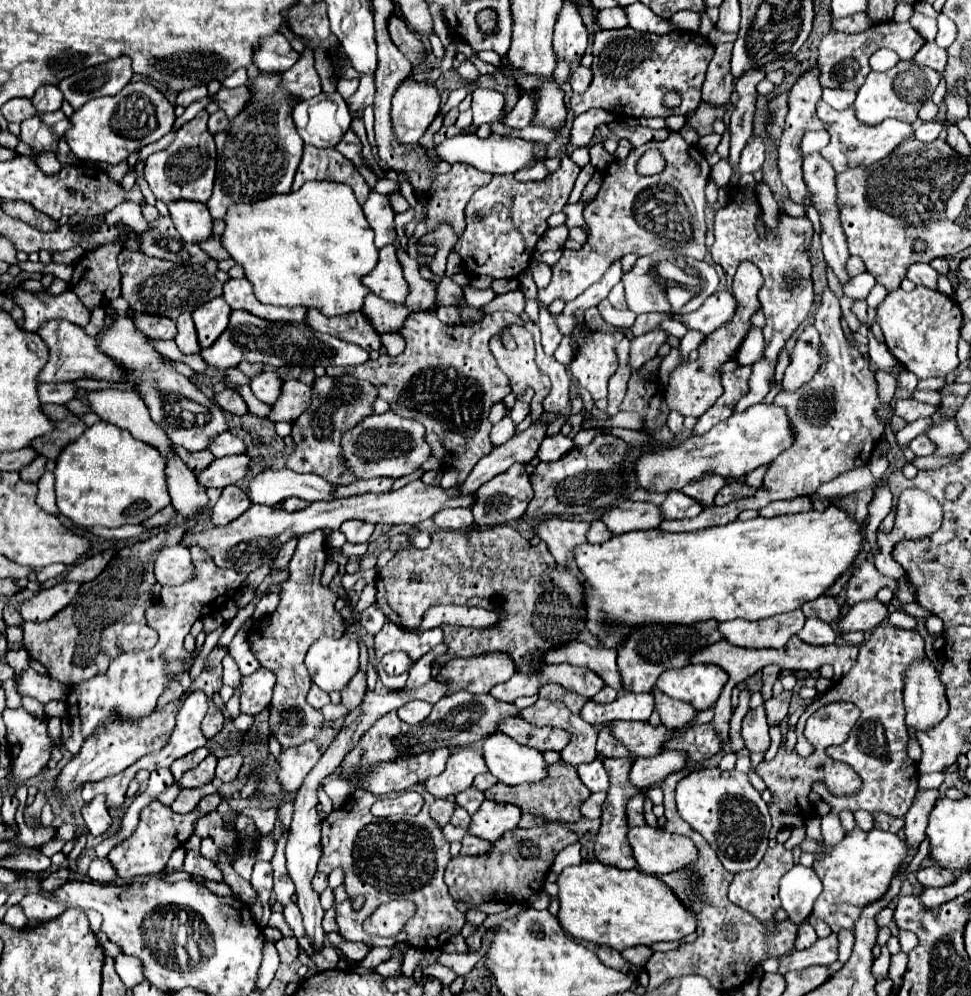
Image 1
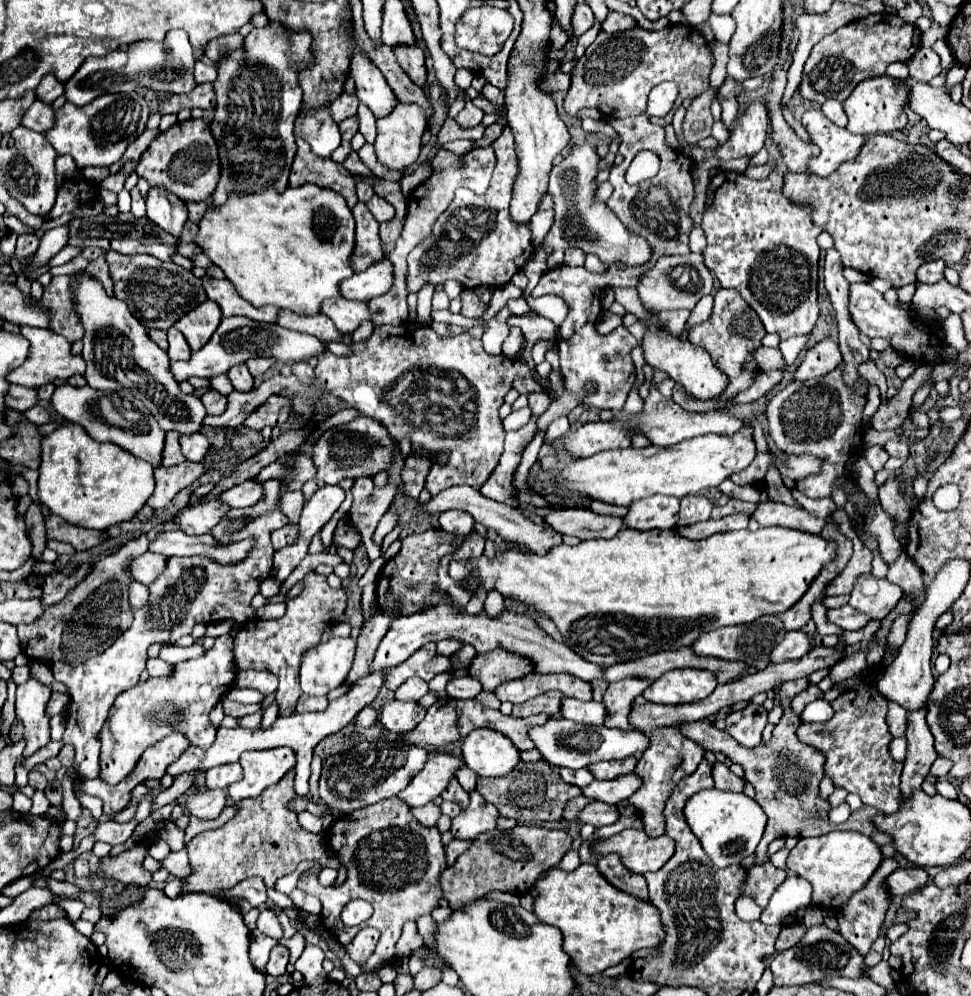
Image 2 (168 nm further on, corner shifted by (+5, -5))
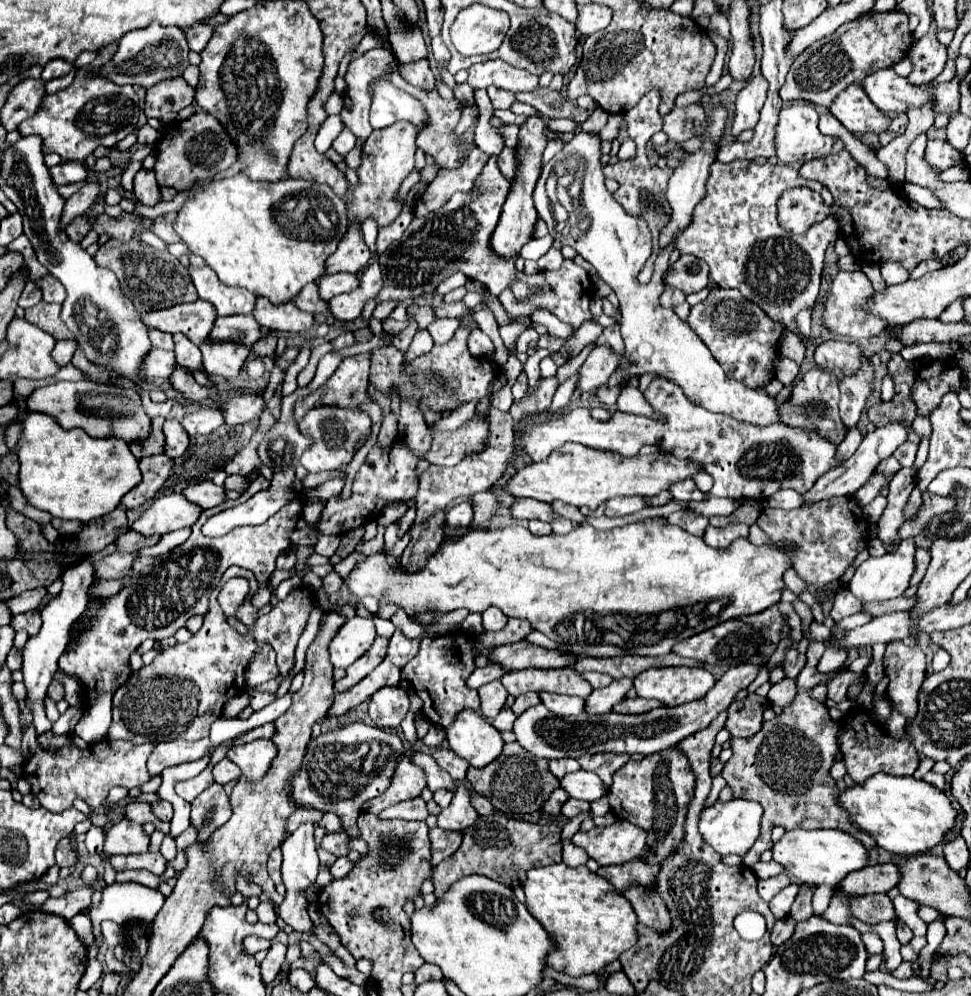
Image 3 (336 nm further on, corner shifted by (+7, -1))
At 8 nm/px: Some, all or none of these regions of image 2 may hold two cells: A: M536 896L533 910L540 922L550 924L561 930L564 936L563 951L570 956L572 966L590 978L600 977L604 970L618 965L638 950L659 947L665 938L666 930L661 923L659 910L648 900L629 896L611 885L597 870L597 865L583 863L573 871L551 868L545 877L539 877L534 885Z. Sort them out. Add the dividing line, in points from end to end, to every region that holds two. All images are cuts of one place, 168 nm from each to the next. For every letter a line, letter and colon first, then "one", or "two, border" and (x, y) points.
A: one

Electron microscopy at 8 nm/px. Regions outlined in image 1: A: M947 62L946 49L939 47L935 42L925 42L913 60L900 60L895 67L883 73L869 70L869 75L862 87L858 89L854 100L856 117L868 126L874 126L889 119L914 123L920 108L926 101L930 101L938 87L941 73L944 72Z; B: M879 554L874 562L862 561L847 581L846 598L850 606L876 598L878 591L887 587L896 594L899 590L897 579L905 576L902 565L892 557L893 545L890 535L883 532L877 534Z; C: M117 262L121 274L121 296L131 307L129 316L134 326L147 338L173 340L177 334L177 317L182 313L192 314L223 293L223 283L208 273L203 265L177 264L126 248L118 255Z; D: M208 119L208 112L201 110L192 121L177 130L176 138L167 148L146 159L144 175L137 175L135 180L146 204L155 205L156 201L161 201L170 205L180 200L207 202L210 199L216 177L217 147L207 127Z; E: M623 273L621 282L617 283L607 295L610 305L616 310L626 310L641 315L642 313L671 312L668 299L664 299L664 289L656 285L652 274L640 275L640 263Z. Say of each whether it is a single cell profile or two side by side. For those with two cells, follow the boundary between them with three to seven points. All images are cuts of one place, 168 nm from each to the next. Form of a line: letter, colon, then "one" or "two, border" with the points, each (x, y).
A: two, border (912, 60), (918, 64), (931, 67), (940, 74)
B: two, border (873, 563), (880, 573), (896, 580)
C: two, border (131, 310), (168, 316), (174, 320)
D: two, border (143, 175), (149, 188), (157, 200)
E: two, border (621, 282), (624, 288), (627, 308)

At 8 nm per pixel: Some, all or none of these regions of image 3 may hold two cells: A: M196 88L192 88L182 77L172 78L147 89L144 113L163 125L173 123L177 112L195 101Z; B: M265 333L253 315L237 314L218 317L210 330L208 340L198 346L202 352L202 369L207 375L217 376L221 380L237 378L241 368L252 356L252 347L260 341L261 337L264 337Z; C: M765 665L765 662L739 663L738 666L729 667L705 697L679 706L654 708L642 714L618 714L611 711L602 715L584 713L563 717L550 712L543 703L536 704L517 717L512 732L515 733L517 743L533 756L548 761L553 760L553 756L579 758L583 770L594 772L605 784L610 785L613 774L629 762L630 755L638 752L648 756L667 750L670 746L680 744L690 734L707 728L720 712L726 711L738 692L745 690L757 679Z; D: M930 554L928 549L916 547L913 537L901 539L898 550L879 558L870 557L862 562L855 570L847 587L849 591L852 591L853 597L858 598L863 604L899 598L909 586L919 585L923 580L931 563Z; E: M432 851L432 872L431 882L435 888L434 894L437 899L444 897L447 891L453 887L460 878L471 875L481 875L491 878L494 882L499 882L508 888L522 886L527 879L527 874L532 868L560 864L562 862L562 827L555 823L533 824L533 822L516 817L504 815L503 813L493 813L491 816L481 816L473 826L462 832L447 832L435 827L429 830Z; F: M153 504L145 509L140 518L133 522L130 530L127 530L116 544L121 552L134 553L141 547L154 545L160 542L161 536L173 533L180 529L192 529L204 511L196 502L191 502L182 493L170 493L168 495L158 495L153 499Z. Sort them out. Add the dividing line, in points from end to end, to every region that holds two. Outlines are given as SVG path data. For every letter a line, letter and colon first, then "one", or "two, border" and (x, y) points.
A: one
B: two, border (208, 340), (215, 343), (231, 341), (234, 344), (242, 344), (250, 349)
C: two, border (629, 755), (623, 752), (598, 752), (578, 757)
D: two, border (916, 547), (913, 556), (914, 570), (908, 580), (910, 585)
E: two, border (462, 833), (460, 846), (451, 855), (434, 866)
F: two, border (130, 529), (132, 528), (144, 535), (158, 534), (160, 536)

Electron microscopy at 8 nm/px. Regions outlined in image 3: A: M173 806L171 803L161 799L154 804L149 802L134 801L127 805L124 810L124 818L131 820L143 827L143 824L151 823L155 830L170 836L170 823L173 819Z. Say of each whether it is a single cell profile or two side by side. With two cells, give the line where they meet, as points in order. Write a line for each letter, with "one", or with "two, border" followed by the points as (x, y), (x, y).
A: two, border (152, 804), (152, 811), (163, 821), (170, 822)

